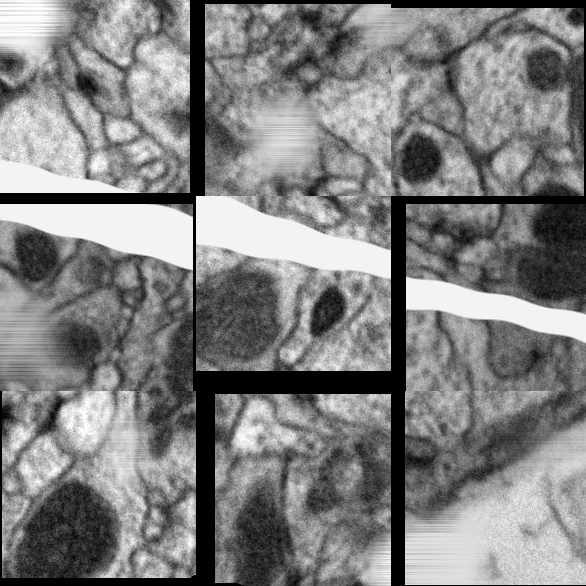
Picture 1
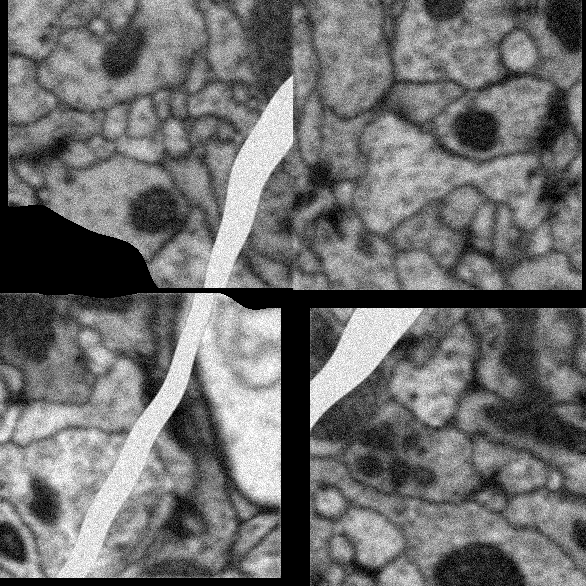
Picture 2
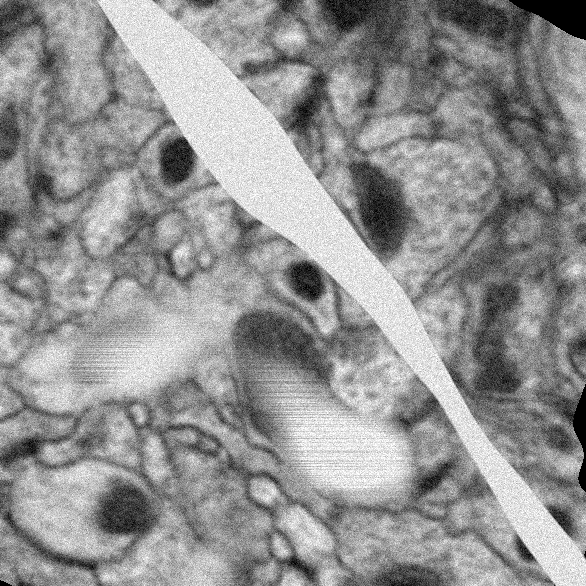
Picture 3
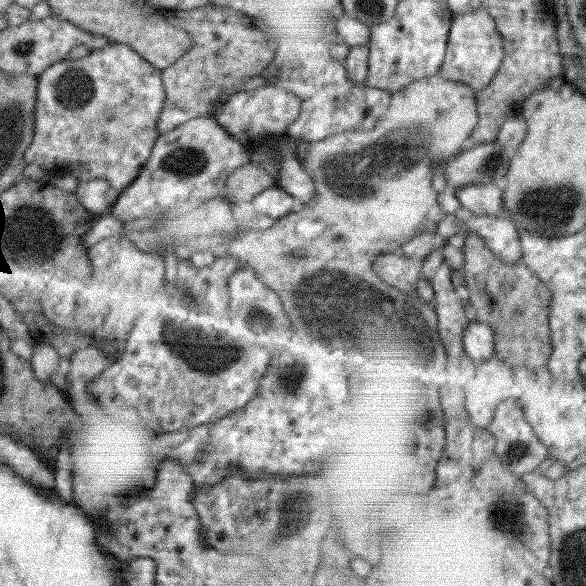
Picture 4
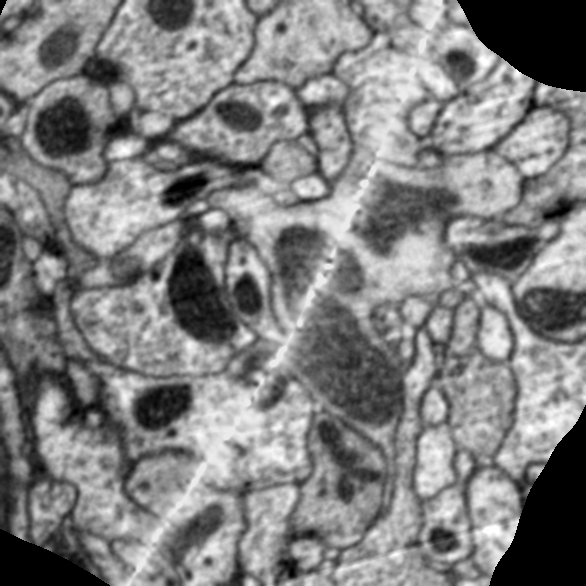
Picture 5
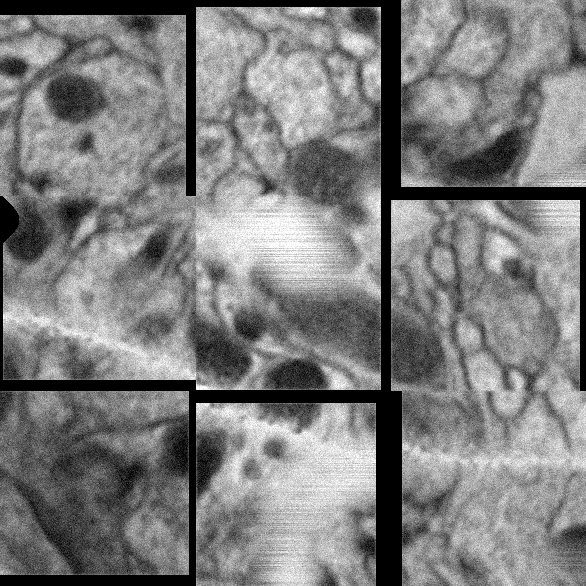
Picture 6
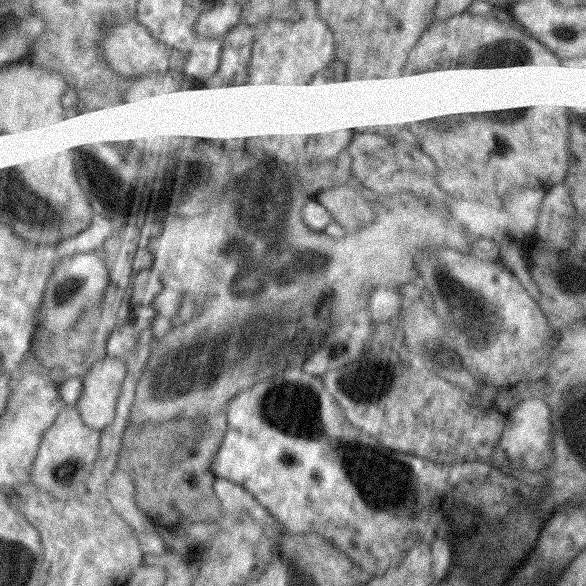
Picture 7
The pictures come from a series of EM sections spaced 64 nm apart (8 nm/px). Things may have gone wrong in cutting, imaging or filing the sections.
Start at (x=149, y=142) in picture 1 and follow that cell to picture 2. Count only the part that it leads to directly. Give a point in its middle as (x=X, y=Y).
(x=143, y=121)

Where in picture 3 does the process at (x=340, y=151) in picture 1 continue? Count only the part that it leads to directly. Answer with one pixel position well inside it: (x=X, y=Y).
(x=170, y=226)

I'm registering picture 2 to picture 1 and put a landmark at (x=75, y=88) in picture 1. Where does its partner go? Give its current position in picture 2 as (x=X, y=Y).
(x=62, y=153)

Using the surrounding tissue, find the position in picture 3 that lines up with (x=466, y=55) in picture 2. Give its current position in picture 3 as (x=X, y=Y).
(x=231, y=34)

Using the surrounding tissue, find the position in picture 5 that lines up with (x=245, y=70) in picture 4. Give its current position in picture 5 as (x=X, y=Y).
(x=329, y=54)

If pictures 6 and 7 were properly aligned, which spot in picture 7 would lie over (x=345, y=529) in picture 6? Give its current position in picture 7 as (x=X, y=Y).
(x=219, y=537)

